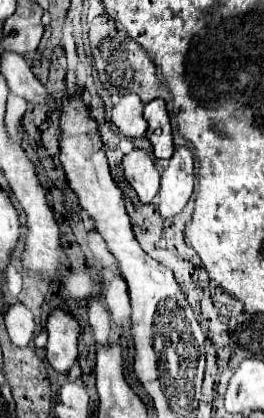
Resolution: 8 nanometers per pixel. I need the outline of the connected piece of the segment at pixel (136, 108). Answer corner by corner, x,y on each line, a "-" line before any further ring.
125,95
111,111
113,125
125,137
143,137
147,133
147,121
143,119
143,103
137,95

